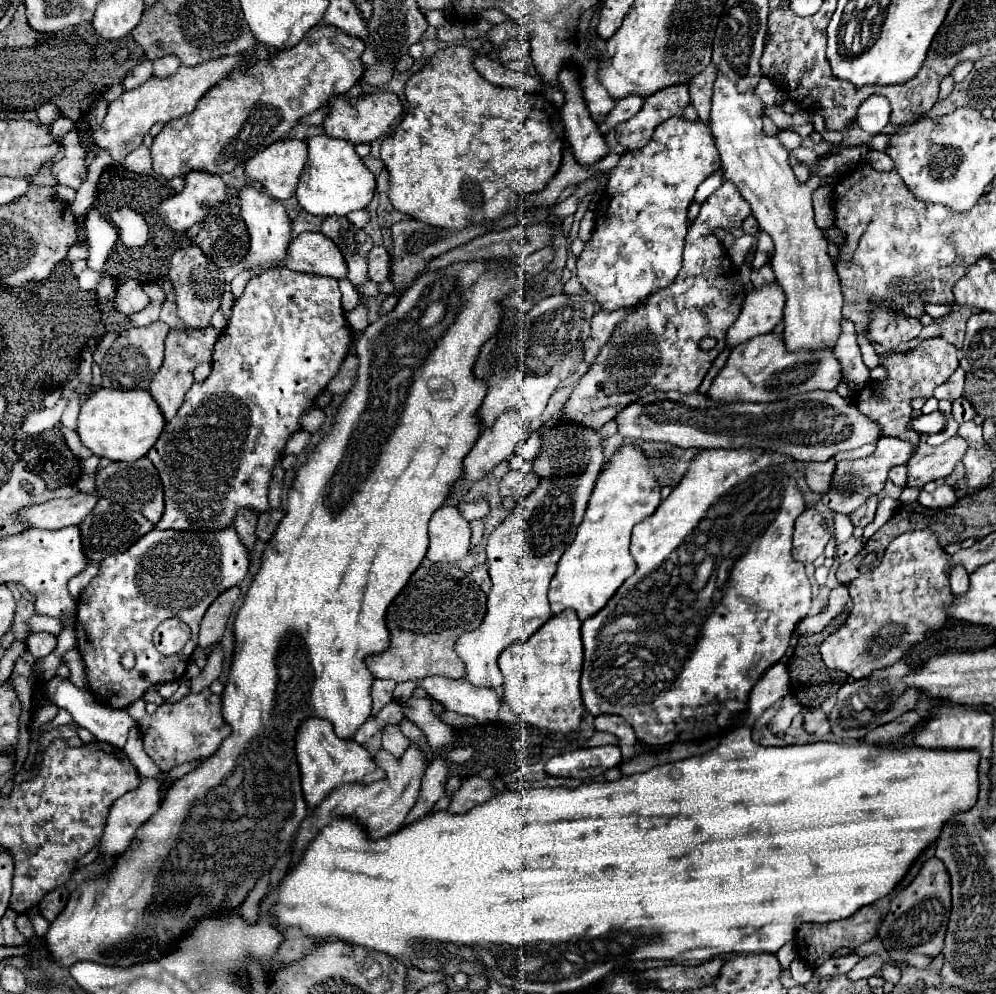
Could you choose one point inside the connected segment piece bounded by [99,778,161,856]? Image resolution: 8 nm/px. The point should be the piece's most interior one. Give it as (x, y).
(130, 811)

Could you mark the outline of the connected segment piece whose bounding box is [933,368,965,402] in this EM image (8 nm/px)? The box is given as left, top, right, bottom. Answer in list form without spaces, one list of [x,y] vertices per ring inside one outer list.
[[[957,368],[955,372],[953,372],[953,376],[951,376],[951,380],[949,382],[945,382],[945,384],[941,384],[941,386],[937,386],[935,388],[935,398],[937,400],[943,400],[943,398],[947,398],[947,400],[957,400],[957,398],[961,398],[963,396],[963,382],[965,382],[965,372],[961,370],[961,368]]]

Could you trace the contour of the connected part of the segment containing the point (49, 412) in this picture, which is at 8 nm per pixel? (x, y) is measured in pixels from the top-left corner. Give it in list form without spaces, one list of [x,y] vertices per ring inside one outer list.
[[[61,398],[59,404],[53,406],[53,408],[41,408],[41,410],[31,409],[23,416],[21,426],[29,434],[41,434],[45,430],[51,430],[61,420],[63,408],[65,408],[65,400]]]

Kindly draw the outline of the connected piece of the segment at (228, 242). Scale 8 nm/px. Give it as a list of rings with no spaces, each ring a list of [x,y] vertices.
[[[221,202],[209,210],[195,244],[219,268],[239,264],[249,252],[249,232],[235,202]]]

